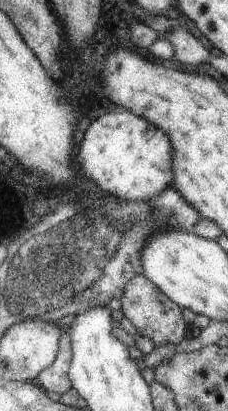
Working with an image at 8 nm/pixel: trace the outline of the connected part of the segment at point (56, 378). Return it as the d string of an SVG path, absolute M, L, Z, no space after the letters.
M64 333L59 339L59 350L55 356L55 362L40 371L40 374L35 378L36 384L44 391L65 393L71 387L70 377L67 375L70 364L71 343L68 343L68 335Z

